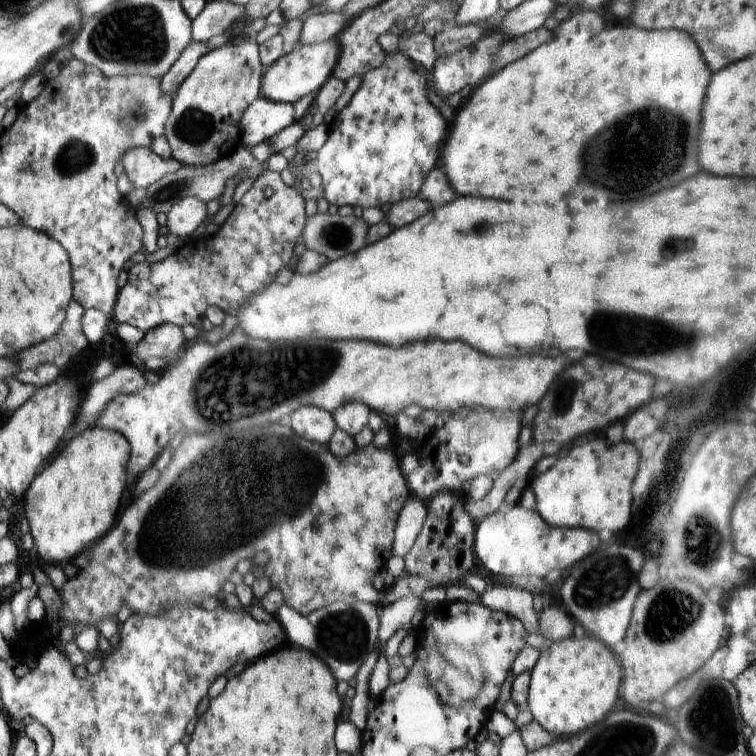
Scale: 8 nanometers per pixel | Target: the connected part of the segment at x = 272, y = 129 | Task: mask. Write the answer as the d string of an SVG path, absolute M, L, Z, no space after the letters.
M259 95L246 110L239 122L242 144L248 148L269 141L274 134L294 124L293 105L285 102L272 102Z

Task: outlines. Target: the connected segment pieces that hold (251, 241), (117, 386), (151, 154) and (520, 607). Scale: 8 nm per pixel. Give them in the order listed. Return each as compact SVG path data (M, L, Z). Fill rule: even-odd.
M272 170L263 171L253 182L252 188L234 205L230 216L217 233L192 241L182 241L174 254L158 263L149 264L140 258L130 265L128 282L120 290L119 302L113 314L117 323L130 324L143 333L164 324L174 324L178 327L192 324L201 330L208 306L217 306L224 310L225 314L237 315L240 308L256 292L268 290L270 283L275 281L278 270L290 263L294 246L298 238L301 238L307 222L305 201L303 194L287 186L279 173ZM267 187L274 191L272 196L265 196L264 190Z
M135 362L120 364L108 378L90 382L81 402L74 430L82 434L94 427L103 408L110 404L114 396L141 392L147 383L145 370Z
M134 147L128 149L121 158L124 173L135 188L147 188L166 174L176 172L184 165L173 157L164 160L151 148Z
M492 586L480 594L480 602L493 611L517 618L528 634L539 634L538 615L532 608L533 592L512 586Z

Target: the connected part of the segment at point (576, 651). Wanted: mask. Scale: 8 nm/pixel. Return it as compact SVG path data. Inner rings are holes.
M586 633L582 638L572 636L556 642L549 642L540 651L539 658L531 670L528 689L528 706L533 719L551 733L555 739L570 737L595 725L613 710L618 700L618 688L623 680L623 667L616 654L612 654L600 639Z

